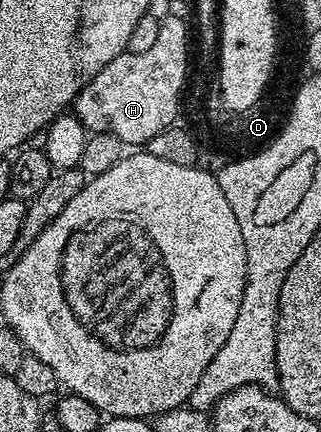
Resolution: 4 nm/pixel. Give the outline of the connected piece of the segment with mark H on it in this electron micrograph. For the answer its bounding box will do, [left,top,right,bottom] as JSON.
[72,18,192,148]

